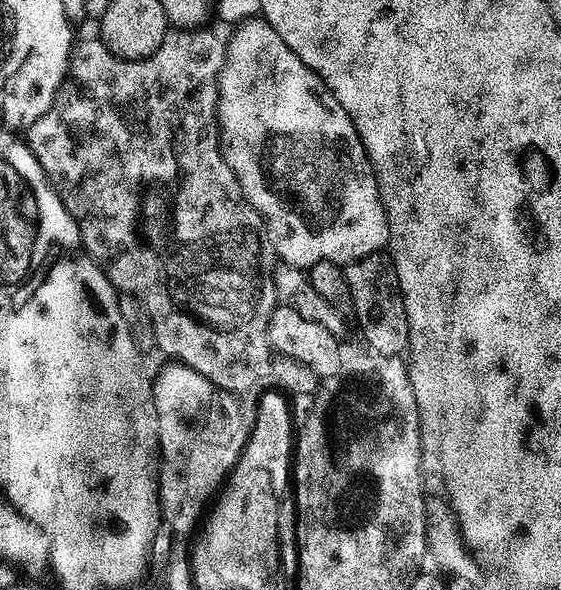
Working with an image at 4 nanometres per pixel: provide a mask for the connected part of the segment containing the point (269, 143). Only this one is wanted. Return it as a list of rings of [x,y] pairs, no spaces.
[[[251,17],[249,19],[243,19],[241,23],[237,24],[233,28],[234,31],[231,35],[228,35],[226,39],[226,60],[222,65],[222,71],[218,74],[218,130],[220,132],[220,146],[222,148],[222,156],[224,161],[232,169],[232,173],[236,177],[236,181],[240,185],[242,195],[247,201],[252,204],[255,209],[262,215],[263,221],[266,223],[266,232],[270,234],[270,240],[274,246],[275,256],[281,262],[287,263],[288,265],[296,265],[303,269],[309,269],[317,265],[320,261],[332,261],[339,265],[349,265],[358,259],[363,259],[369,255],[379,254],[389,244],[390,241],[390,223],[386,219],[386,210],[382,204],[382,198],[378,192],[378,179],[374,176],[374,166],[370,164],[370,157],[366,153],[366,144],[363,143],[362,139],[356,133],[354,128],[354,122],[350,120],[348,113],[344,111],[340,105],[340,101],[336,101],[336,97],[332,97],[332,93],[324,85],[324,81],[316,73],[312,73],[312,69],[308,69],[304,65],[304,61],[300,61],[300,57],[296,57],[296,53],[292,53],[292,49],[287,45],[286,39],[280,37],[280,33],[276,33],[276,29],[272,29],[272,25],[268,25],[266,20],[261,17]]]

